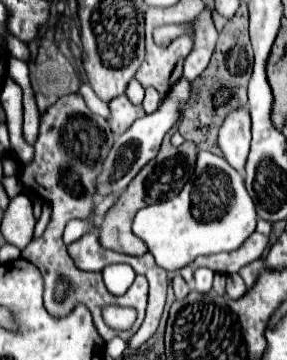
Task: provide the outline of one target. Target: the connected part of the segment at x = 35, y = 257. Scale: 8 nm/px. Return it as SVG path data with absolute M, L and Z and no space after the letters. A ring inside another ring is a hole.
M79 93L63 97L59 103L47 109L47 113L41 115L41 129L39 129L39 139L35 143L35 159L31 165L19 165L19 179L23 185L27 185L35 195L45 199L51 207L51 221L45 229L45 233L39 239L39 251L27 251L27 261L31 261L43 275L45 281L45 309L51 315L69 315L75 305L85 305L91 315L93 323L99 331L99 335L105 341L111 341L113 337L121 337L123 341L129 343L129 339L135 335L135 331L141 327L143 317L145 317L145 307L147 307L147 281L143 277L137 277L135 283L129 287L129 291L121 297L113 295L107 291L103 283L103 275L99 271L79 271L71 257L67 255L65 243L63 243L63 229L71 219L89 219L93 213L93 197L97 193L97 177L103 171L103 159L107 157L107 151L113 147L115 135L111 127L107 127L107 121L99 115L93 115L89 107L85 105L83 97ZM59 277L67 277L75 285L73 297L67 297L63 303L55 303L53 299L53 287ZM105 303L121 303L121 305L131 305L137 309L139 317L135 325L129 331L111 331L101 317L101 307Z

